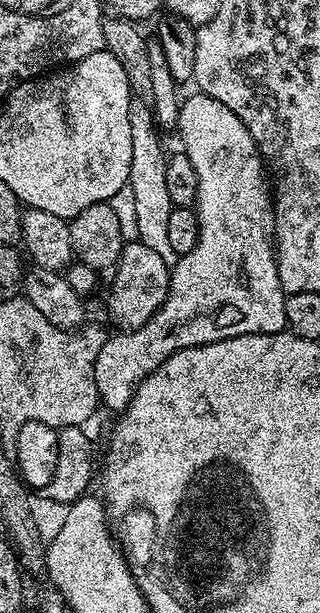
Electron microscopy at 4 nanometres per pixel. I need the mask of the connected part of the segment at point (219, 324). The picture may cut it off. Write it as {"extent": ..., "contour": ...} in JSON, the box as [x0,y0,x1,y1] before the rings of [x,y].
{"extent":[94,91,288,410],"contour":[[[199,91],[193,94],[193,97],[183,98],[178,130],[184,144],[182,152],[190,159],[196,176],[194,208],[200,227],[198,243],[194,251],[183,254],[171,266],[168,294],[158,312],[142,323],[142,327],[113,332],[113,337],[112,334],[105,336],[102,351],[98,351],[98,359],[94,359],[94,383],[103,408],[124,410],[137,387],[178,351],[238,335],[282,333],[288,328],[286,294],[276,266],[274,193],[264,158],[250,131],[246,131],[246,123],[242,123],[226,103],[218,103],[218,99],[210,99],[210,95]]]}

